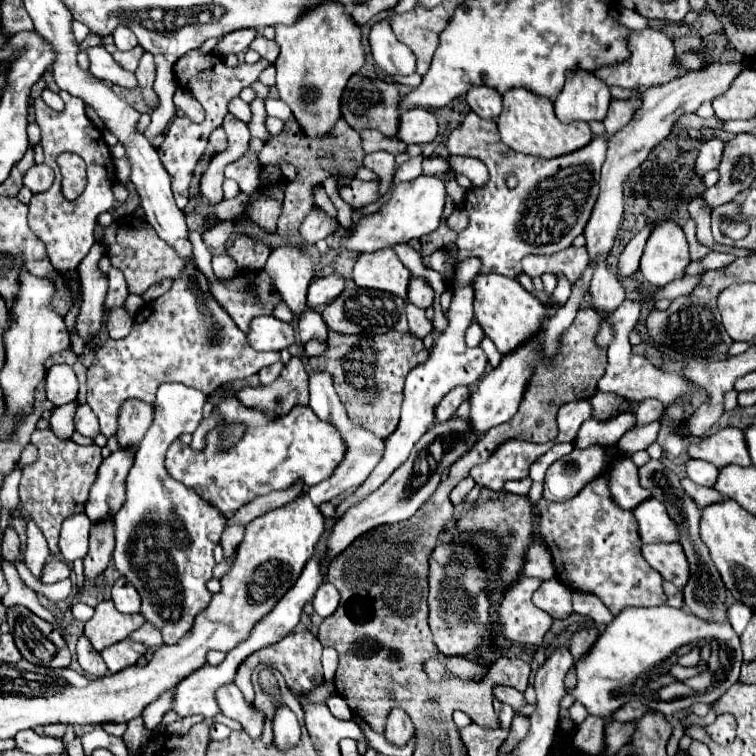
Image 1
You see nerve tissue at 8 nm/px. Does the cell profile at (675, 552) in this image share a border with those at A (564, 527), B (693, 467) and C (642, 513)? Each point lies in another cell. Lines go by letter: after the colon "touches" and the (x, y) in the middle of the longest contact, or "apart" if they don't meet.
A: touches (649, 564)
B: apart
C: touches (660, 541)

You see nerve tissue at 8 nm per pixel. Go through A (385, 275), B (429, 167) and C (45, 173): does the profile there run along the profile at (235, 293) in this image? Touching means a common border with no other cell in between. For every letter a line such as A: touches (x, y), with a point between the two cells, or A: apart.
A: apart
B: apart
C: apart

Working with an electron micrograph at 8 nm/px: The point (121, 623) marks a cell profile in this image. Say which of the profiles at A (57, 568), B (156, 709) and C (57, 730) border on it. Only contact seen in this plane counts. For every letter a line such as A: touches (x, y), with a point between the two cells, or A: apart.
A: apart
B: apart
C: apart

